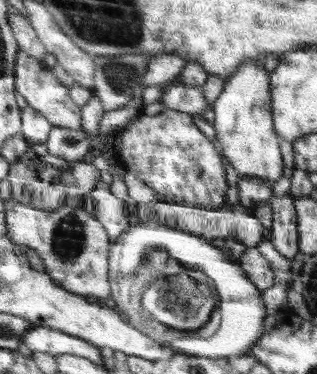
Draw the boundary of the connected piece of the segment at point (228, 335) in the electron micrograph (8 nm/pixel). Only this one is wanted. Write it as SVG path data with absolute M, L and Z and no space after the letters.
M139 222L132 226L111 246L110 252L110 282L115 286L115 294L111 295L114 303L121 302L121 296L131 297L131 284L121 284L117 282L117 276L123 276L127 282L131 282L131 272L137 268L137 264L153 251L167 250L168 254L181 262L185 266L189 264L191 268L203 270L211 280L215 282L219 290L219 310L221 310L221 328L211 336L211 338L179 338L173 340L170 347L175 346L175 351L193 356L207 356L207 358L225 358L225 356L235 356L235 354L245 355L259 341L263 335L263 322L266 312L261 300L262 292L251 283L245 272L238 266L237 261L230 259L223 254L219 248L212 245L210 241L195 236L188 232L179 232L179 230L169 226L163 226L158 222L153 224L142 224Z

